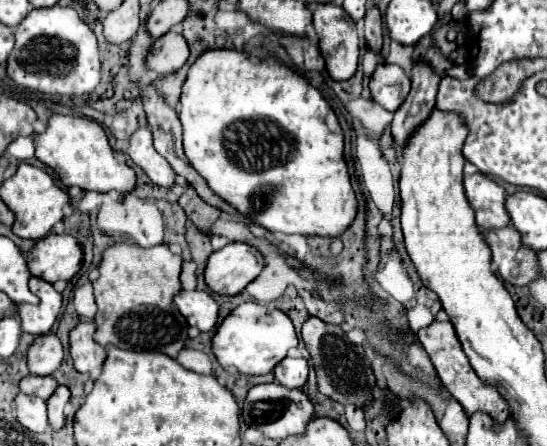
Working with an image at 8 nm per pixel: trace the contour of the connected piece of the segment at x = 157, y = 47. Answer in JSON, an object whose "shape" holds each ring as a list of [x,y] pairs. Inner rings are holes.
{"shape":[[[168,32],[152,44],[146,56],[146,66],[158,76],[166,76],[180,70],[188,60],[188,54],[190,52],[184,36],[178,32]]]}

